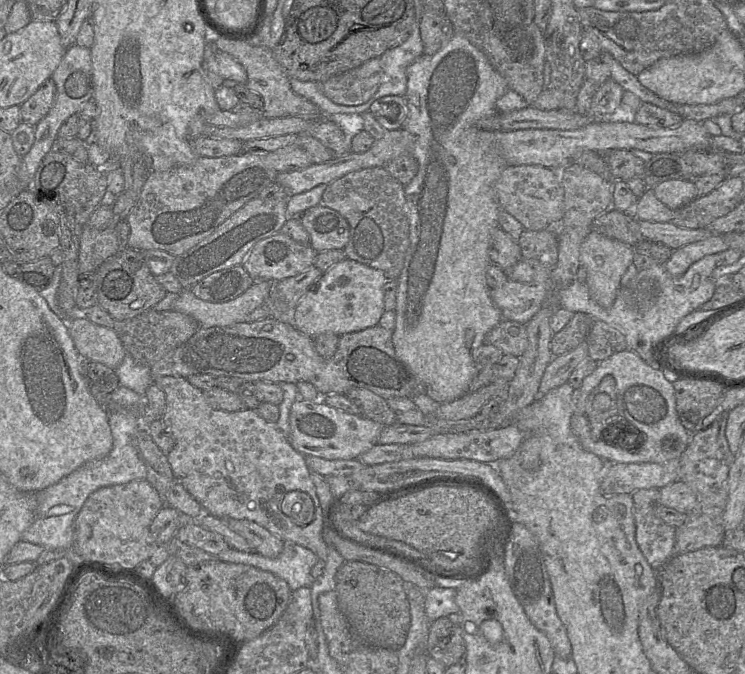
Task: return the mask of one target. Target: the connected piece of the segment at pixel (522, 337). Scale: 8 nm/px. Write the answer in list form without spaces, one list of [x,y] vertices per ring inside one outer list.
[[[502,320],[486,335],[485,344],[493,345],[499,348],[503,354],[510,354],[520,359],[528,345],[525,325]]]

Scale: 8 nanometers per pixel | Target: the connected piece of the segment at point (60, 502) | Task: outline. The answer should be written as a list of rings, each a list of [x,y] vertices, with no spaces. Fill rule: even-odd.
[[[124,410],[109,411],[108,423],[113,437],[110,453],[102,459],[84,464],[57,484],[37,492],[36,519],[22,533],[21,541],[39,545],[44,549],[71,549],[76,558],[82,558],[74,549],[74,523],[88,497],[102,487],[146,479],[145,463],[135,447],[136,432],[143,423],[135,415]]]

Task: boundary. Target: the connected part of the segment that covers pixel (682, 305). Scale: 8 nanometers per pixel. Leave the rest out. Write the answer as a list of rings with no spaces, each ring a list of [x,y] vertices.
[[[719,253],[710,254],[693,263],[680,277],[670,275],[665,265],[655,265],[638,271],[626,286],[621,286],[612,307],[605,309],[590,296],[585,270],[579,269],[577,279],[563,288],[558,295],[560,308],[573,313],[585,313],[593,320],[600,320],[619,330],[627,344],[626,350],[635,352],[653,368],[657,368],[651,345],[674,333],[679,322],[691,312],[708,302],[715,291],[712,273],[718,267]]]

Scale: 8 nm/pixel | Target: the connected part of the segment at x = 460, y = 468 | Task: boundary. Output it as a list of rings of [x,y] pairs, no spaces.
[[[414,457],[411,459],[387,462],[378,465],[366,466],[362,470],[351,474],[341,476],[325,476],[330,490],[336,500],[339,510],[343,513],[342,503],[339,499],[350,491],[375,491],[384,494],[390,491],[402,489],[420,482],[426,481],[437,475],[474,475],[482,479],[489,485],[499,497],[506,503],[511,503],[511,495],[501,476],[495,470],[494,465],[485,462],[479,462],[468,459],[438,459],[429,457]]]

